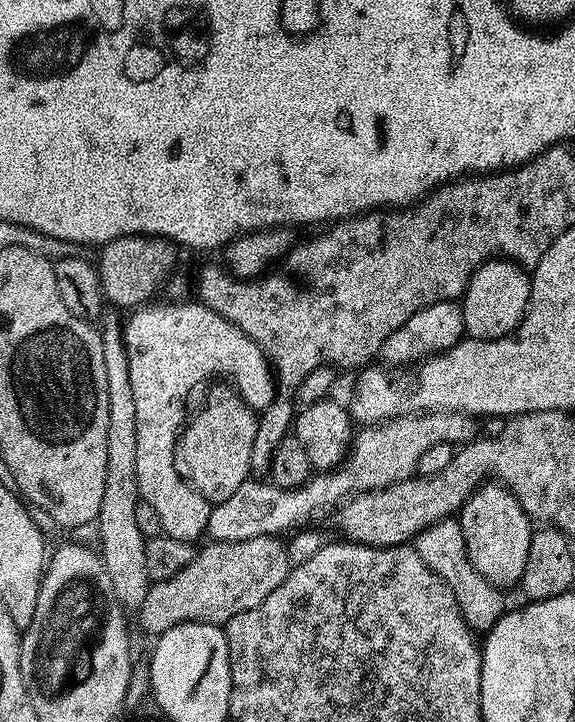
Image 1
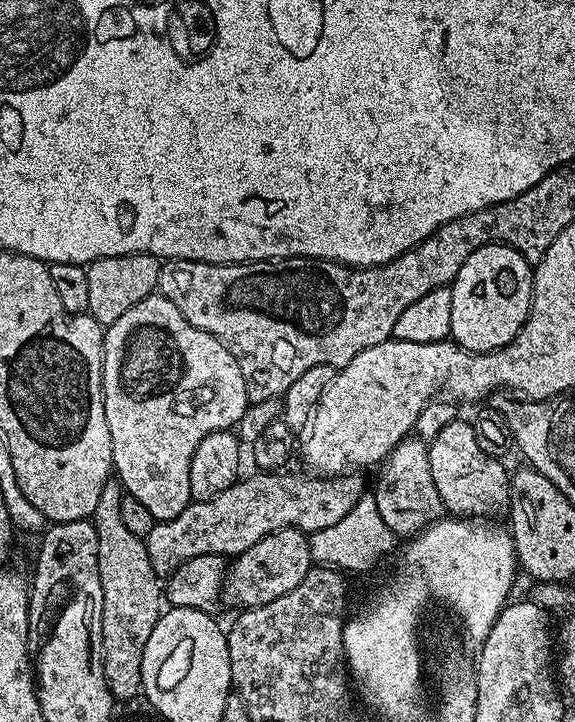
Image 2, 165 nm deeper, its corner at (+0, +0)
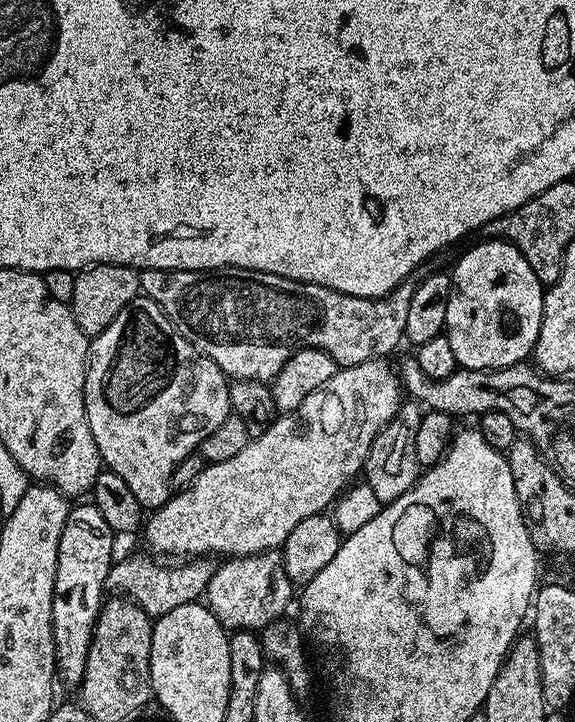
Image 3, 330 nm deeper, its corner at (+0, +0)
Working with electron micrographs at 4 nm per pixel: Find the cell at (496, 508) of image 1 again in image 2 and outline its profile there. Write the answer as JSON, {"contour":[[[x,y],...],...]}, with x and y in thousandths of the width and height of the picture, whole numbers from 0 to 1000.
{"contour":[[[807,579],[783,584],[744,615],[748,658],[774,705],[793,717],[856,717],[887,698],[887,654],[831,618],[823,589]]]}

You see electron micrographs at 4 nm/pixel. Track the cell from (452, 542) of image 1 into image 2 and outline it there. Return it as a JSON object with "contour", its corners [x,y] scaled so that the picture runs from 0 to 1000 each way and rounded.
{"contour":[[[722,607],[694,609],[680,629],[666,637],[661,651],[650,677],[657,708],[664,711],[671,729],[678,729],[692,745],[715,745],[774,713],[762,673],[755,673],[755,662],[748,658],[744,615],[739,611]]]}

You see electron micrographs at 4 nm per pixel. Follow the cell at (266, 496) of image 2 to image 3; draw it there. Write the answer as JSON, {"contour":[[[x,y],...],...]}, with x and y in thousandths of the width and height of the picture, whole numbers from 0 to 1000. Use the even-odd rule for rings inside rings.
{"contour":[[[223,770],[217,776],[203,774],[188,791],[186,819],[214,823],[231,831],[254,850],[277,856],[310,845],[310,839],[339,837],[362,819],[362,807],[372,791],[372,781],[362,773],[334,773],[325,778],[306,778],[301,787],[290,787],[277,774],[257,770]],[[259,770],[259,771],[257,771]],[[271,774],[271,776],[263,776]]]}

